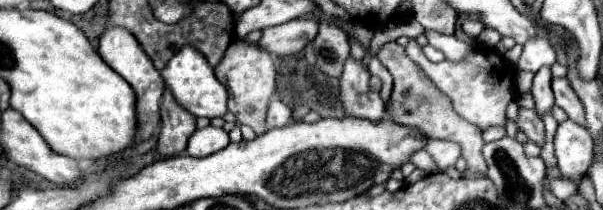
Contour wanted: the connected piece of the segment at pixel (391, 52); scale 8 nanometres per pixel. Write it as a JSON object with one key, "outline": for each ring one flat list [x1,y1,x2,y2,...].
{"outline":[[386,43,380,49,378,57,394,77,390,101,386,105,390,119,396,123,404,123,408,127,416,127,416,129,424,131,426,137,432,137,432,139,444,137,446,141,460,143,462,145,462,157,466,159,468,169,474,173,486,173,486,161,482,157,482,131,476,125,462,119,454,111,450,99,444,93,440,93,436,89,436,85,424,75,424,71,406,55,406,49,400,47,398,43]]}

